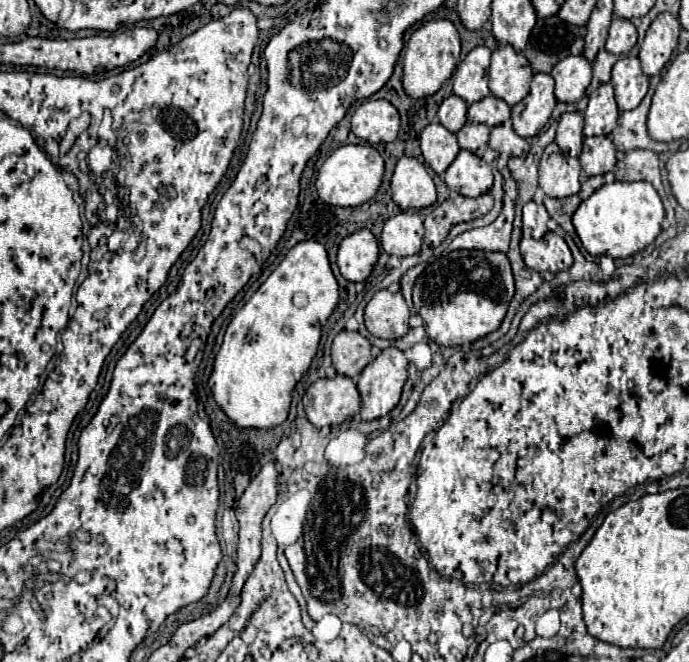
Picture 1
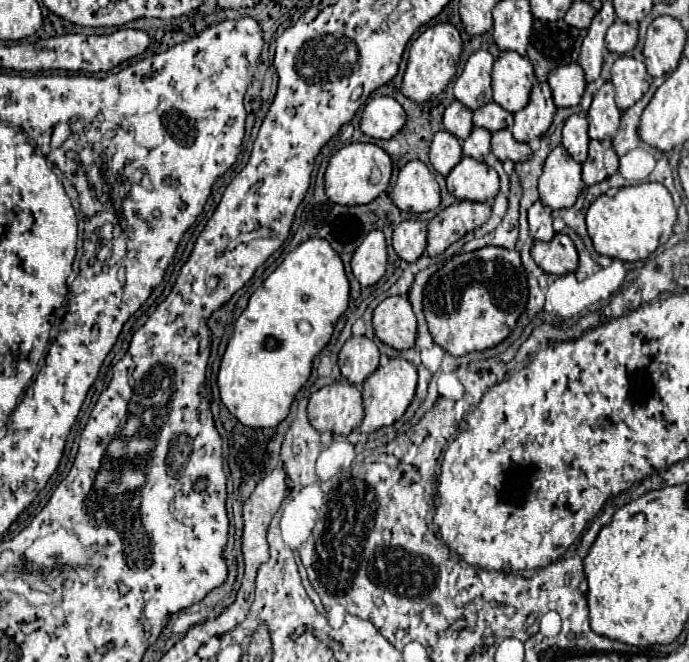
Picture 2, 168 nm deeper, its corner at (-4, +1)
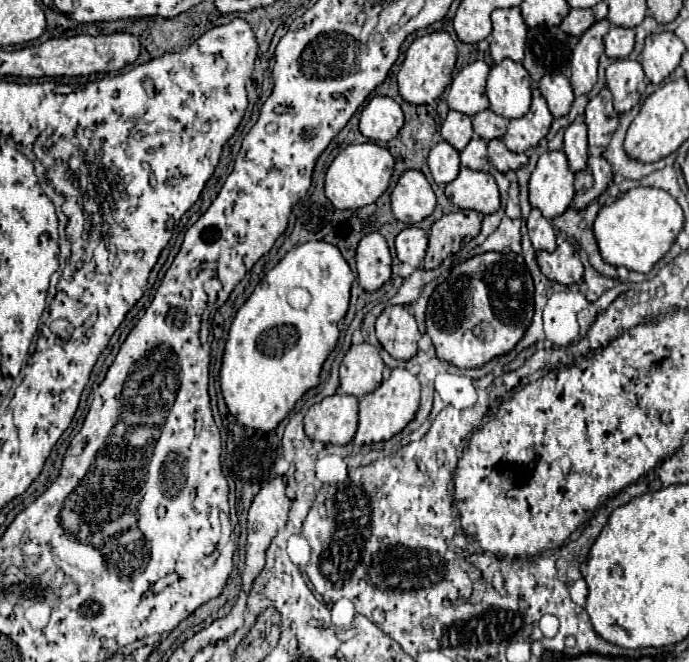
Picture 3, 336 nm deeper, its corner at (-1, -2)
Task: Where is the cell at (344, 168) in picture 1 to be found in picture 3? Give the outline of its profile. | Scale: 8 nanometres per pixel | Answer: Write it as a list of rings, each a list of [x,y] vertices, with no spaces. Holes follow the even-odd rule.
[[[358,143],[348,145],[338,157],[330,163],[326,171],[326,197],[338,209],[358,209],[374,203],[390,185],[390,177],[394,171],[394,157],[388,149],[376,143]]]

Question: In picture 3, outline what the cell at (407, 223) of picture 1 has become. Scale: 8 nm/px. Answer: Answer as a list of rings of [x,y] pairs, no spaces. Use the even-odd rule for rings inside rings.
[[[406,227],[396,237],[396,255],[402,263],[412,265],[418,269],[426,255],[428,247],[428,233],[418,227]]]

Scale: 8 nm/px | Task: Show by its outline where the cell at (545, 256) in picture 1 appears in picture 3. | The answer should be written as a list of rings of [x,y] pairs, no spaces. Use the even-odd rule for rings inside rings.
[[[562,241],[554,253],[540,251],[538,265],[548,279],[558,281],[562,285],[578,285],[584,275],[580,255],[568,241]]]

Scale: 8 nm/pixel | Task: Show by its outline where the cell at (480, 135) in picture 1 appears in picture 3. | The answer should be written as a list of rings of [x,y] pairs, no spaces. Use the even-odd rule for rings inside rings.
[[[478,135],[472,137],[472,141],[460,151],[460,161],[462,161],[462,167],[468,167],[468,169],[484,169],[484,165],[488,165],[488,143],[484,139],[480,139]]]

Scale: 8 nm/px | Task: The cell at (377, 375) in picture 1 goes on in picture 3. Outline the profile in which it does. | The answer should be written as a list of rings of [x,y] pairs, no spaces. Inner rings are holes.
[[[392,369],[390,377],[380,387],[360,399],[360,425],[354,437],[354,445],[372,445],[388,441],[400,433],[416,415],[420,405],[420,381],[408,369]]]

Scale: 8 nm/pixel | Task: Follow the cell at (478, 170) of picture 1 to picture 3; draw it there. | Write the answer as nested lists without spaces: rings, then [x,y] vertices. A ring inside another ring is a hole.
[[[462,167],[458,177],[446,185],[446,197],[458,209],[478,211],[482,215],[492,215],[500,207],[494,177],[484,171],[470,171],[468,167]]]

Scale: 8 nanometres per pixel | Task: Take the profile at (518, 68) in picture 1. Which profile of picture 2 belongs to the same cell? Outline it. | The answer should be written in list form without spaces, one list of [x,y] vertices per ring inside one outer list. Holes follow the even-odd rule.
[[[501,52],[493,64],[493,100],[509,112],[519,112],[529,102],[535,80],[533,64],[517,52]]]

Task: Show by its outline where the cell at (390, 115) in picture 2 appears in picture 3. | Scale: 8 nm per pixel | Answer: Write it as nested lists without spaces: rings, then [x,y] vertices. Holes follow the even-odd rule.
[[[374,97],[360,117],[360,133],[372,141],[390,141],[404,125],[400,105],[390,97]]]

